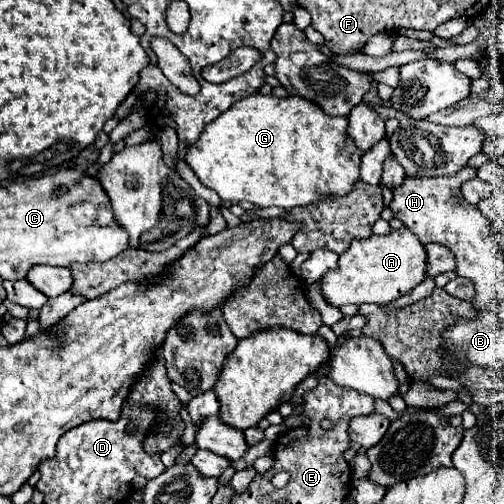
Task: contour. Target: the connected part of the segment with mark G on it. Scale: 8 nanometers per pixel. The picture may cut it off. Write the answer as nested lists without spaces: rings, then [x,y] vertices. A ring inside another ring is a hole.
[[[248,95],[246,99],[236,101],[228,111],[224,111],[216,121],[208,123],[200,135],[200,139],[196,143],[192,143],[186,151],[184,161],[190,165],[190,169],[194,171],[194,175],[200,179],[202,185],[214,189],[222,201],[226,203],[238,203],[238,201],[250,201],[252,205],[264,209],[264,207],[284,207],[284,209],[292,209],[298,205],[310,205],[312,201],[320,201],[320,197],[324,195],[348,195],[354,187],[354,183],[358,181],[358,169],[360,169],[360,149],[354,145],[354,141],[348,137],[346,133],[346,117],[326,117],[324,111],[320,111],[320,107],[316,107],[312,101],[304,101],[302,97],[274,97],[274,95]]]

